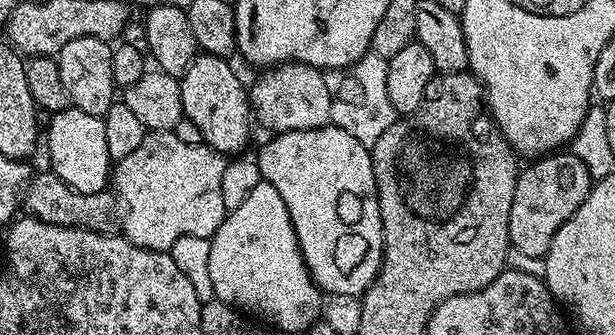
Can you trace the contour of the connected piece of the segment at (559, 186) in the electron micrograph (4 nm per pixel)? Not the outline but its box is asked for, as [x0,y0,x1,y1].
[508,151,594,258]

